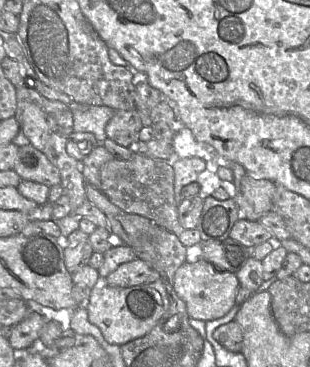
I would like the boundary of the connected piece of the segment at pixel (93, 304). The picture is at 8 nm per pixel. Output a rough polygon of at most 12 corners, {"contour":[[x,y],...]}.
{"contour":[[160,278],[120,288],[101,282],[88,320],[121,346],[149,333],[168,308]]}

